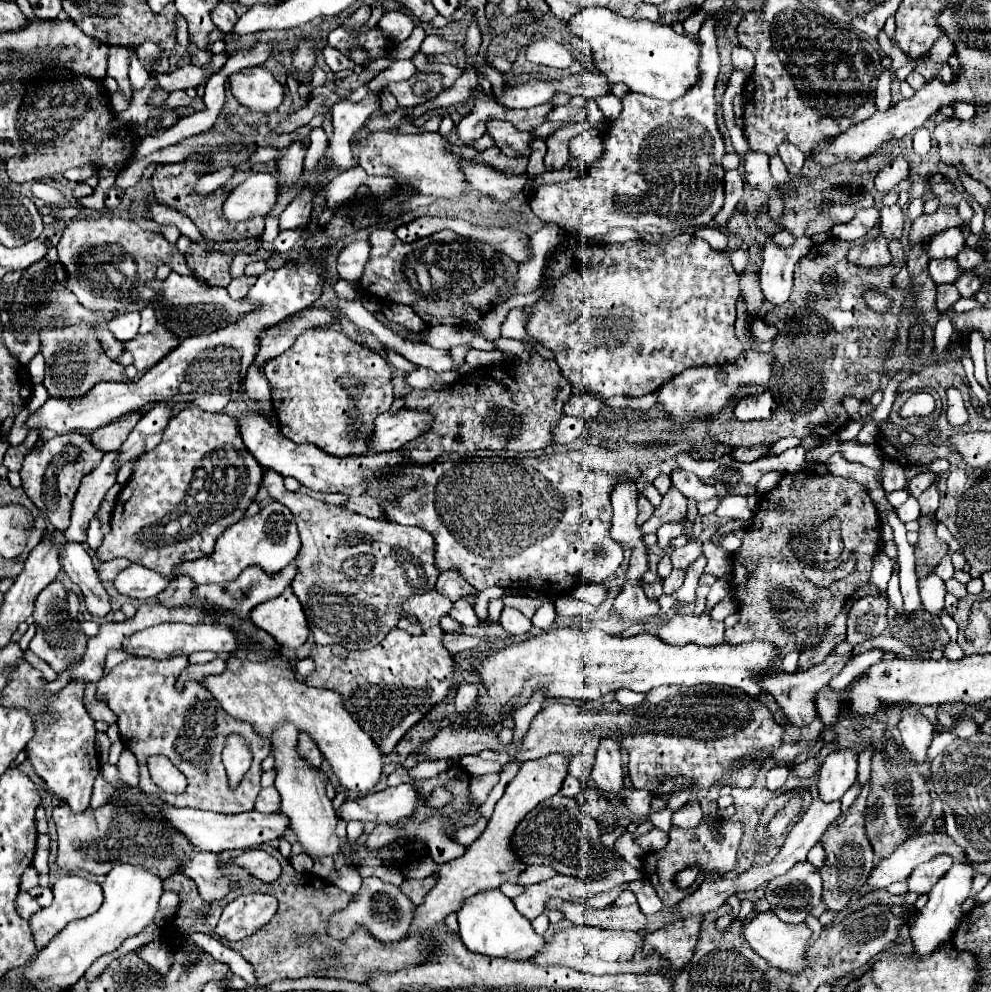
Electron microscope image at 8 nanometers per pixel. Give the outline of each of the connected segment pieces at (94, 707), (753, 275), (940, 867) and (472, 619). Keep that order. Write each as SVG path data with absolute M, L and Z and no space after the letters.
M88 683L86 685L84 693L84 706L94 721L103 720L108 725L112 725L112 710L100 701L97 701L96 697L96 683Z
M748 263L746 271L740 273L740 295L746 303L746 335L750 339L750 343L760 343L752 331L754 319L760 317L760 309L764 305L764 295L758 287L758 271L756 271L756 263Z
M934 857L934 861L918 865L908 877L908 889L916 893L930 893L930 889L936 885L940 877L944 877L950 865L952 865L950 857Z
M458 599L452 609L450 609L450 617L462 625L468 625L468 627L476 627L480 625L480 619L478 615L474 613L474 607L466 601L466 599Z

